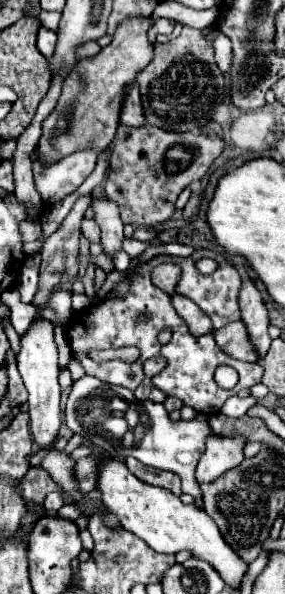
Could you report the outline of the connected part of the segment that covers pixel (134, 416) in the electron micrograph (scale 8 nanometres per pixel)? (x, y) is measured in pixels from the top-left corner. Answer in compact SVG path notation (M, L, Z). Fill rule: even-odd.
M84 375L82 379L72 383L72 391L66 401L64 409L66 425L70 431L76 435L84 437L90 445L96 445L100 449L106 449L112 453L112 449L120 457L136 457L140 463L154 467L154 469L164 469L180 475L182 491L191 495L195 499L202 499L202 492L195 479L195 469L198 465L200 455L204 453L206 439L214 435L206 415L198 413L192 421L176 421L172 423L164 405L154 403L154 401L138 401L132 391L118 387L118 385L106 385L98 381L96 377ZM106 415L106 419L116 417L126 421L126 433L118 435L108 431L106 423L100 421L100 417Z

